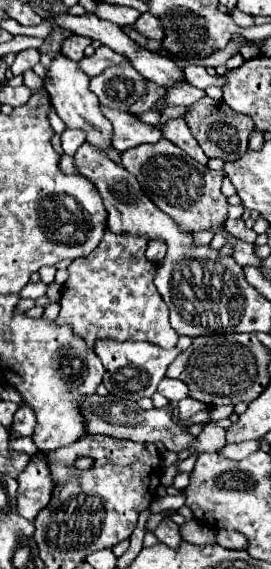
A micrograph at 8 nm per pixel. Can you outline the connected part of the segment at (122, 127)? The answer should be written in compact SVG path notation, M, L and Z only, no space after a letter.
M101 106L101 110L103 110L103 116L113 124L113 146L121 152L145 142L157 142L161 138L161 130L139 122L129 112L113 110L107 106Z

